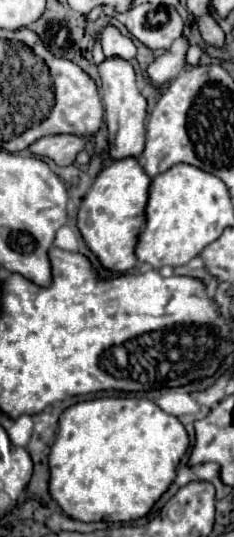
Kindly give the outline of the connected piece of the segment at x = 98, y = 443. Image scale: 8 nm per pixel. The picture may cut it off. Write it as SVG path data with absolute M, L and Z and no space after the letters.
M163 389L155 403L130 395L99 397L63 411L59 435L49 453L49 491L69 517L79 521L135 521L145 517L169 489L179 459L189 447L187 431L177 417L199 413L199 405L191 395L175 389Z

